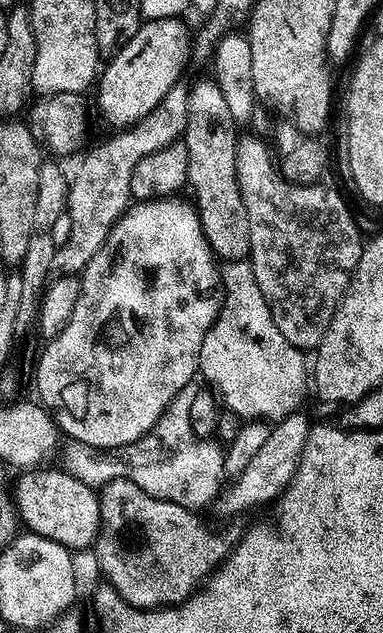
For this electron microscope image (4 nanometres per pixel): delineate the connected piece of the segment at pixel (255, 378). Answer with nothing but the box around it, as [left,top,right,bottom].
[199,261,310,424]

